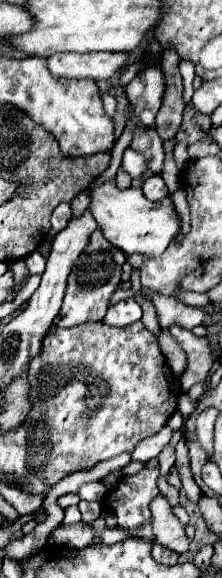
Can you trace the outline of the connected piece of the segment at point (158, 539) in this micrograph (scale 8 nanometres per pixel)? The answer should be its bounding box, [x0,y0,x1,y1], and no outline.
[151,497,189,553]

